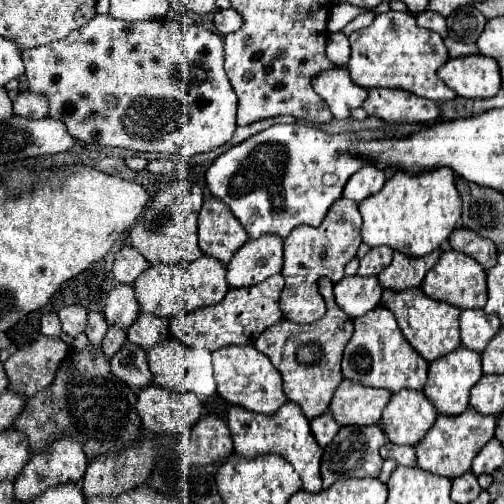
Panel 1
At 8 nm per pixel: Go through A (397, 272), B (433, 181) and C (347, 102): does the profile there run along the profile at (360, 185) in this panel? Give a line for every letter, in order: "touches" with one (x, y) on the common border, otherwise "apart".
A: apart
B: touches (373, 194)
C: apart

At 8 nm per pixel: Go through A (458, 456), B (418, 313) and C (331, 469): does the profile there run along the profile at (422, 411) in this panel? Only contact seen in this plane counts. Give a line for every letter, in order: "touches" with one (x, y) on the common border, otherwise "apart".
A: touches (427, 431)
B: apart
C: touches (384, 432)

